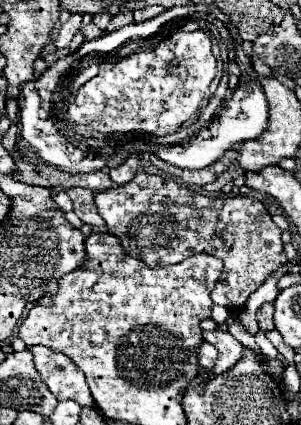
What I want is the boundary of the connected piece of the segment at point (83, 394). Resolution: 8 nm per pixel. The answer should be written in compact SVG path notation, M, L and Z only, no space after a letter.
M32 347L34 365L48 385L48 389L56 395L58 401L76 401L82 407L94 407L94 399L86 385L84 373L64 355L48 349L48 347Z

